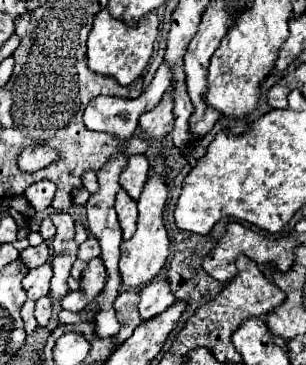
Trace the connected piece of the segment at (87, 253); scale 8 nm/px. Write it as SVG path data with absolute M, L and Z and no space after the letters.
M88 237L82 245L80 245L80 249L78 249L78 259L82 259L82 261L92 261L94 257L98 257L100 255L100 245L98 245L98 241L96 241L96 237Z

